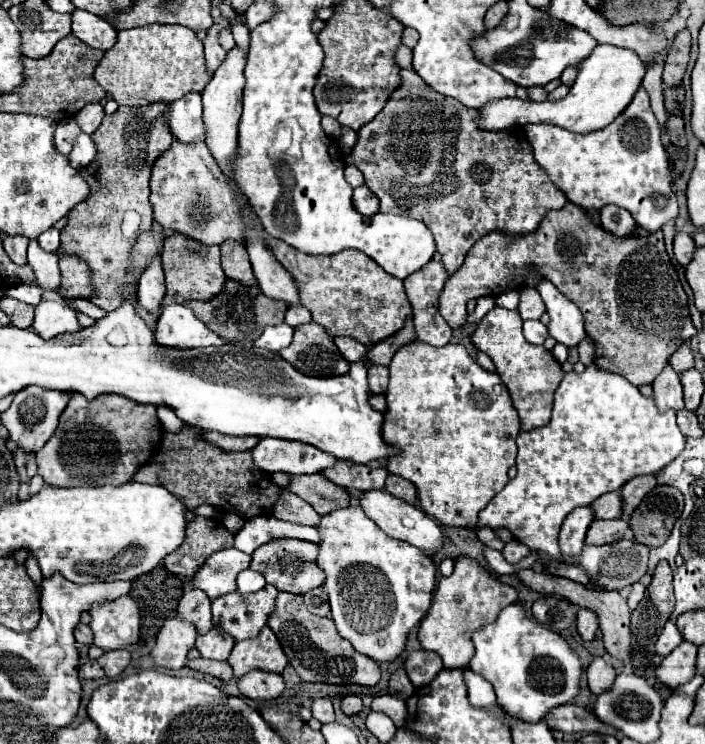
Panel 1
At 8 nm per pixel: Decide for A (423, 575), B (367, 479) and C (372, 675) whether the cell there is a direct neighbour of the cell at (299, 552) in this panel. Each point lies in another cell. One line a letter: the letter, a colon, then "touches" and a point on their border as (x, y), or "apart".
A: touches (320, 566)
B: apart
C: touches (291, 592)

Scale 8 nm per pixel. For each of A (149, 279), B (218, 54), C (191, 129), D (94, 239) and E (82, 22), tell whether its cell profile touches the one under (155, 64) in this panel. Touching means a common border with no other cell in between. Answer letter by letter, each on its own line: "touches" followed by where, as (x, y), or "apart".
A: apart
B: touches (204, 60)
C: touches (184, 94)
D: touches (144, 105)
E: touches (115, 42)

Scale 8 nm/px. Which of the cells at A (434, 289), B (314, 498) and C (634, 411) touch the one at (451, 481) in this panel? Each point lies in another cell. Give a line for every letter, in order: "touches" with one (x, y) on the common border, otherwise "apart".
A: touches (432, 344)
B: apart
C: touches (488, 502)

